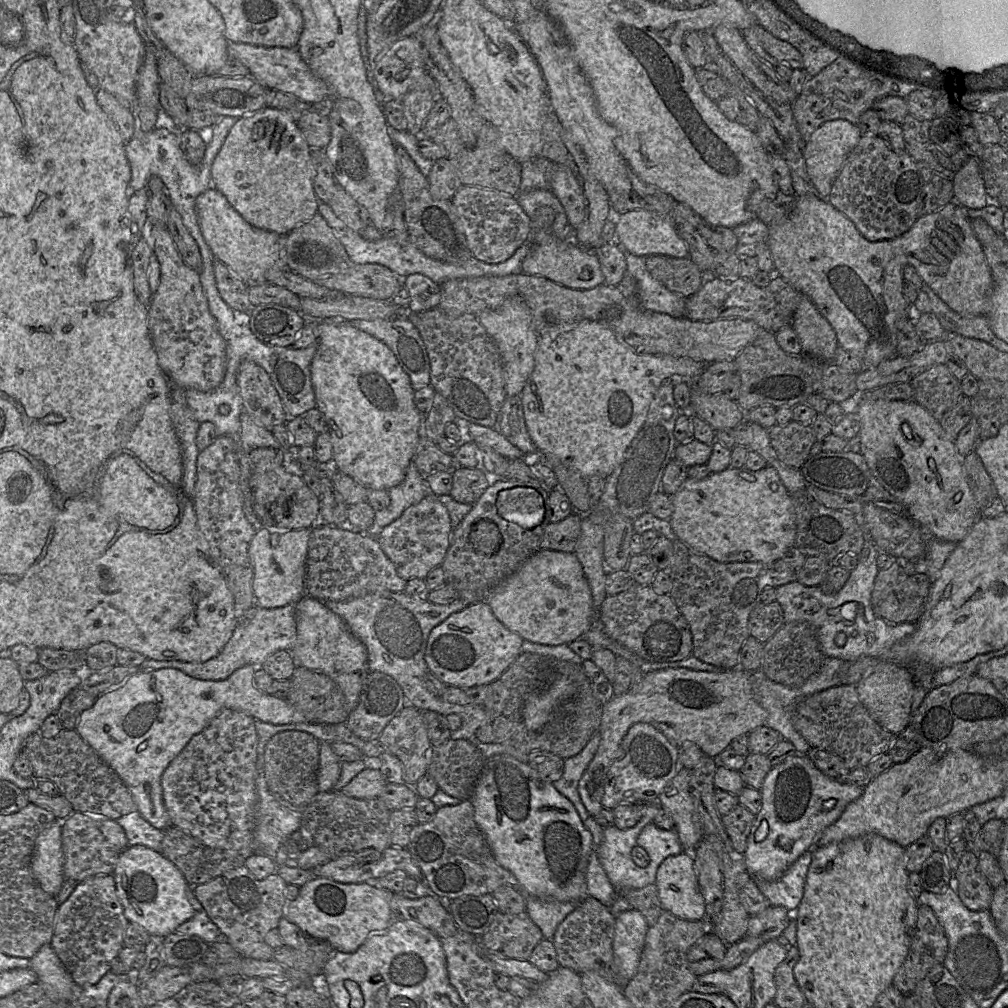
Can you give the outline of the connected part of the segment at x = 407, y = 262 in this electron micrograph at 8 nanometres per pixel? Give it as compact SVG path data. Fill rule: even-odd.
M319 202L318 213L322 215L327 224L335 232L336 236L345 247L350 259L354 263L379 264L387 267L401 278L406 278L412 274L421 274L439 285L452 279L522 274L522 262L530 251L530 243L526 243L519 247L509 259L502 263L489 264L481 262L475 258L470 258L462 265L454 265L426 256L411 240L407 243L399 243L396 238L390 236L384 236L383 238L374 241L366 240L339 219L334 213L332 207L324 202Z

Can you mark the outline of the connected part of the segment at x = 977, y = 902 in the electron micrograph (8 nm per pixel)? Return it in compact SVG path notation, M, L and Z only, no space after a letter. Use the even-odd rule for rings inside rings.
M979 870L968 874L964 880L958 881L956 891L969 910L989 910L994 889Z

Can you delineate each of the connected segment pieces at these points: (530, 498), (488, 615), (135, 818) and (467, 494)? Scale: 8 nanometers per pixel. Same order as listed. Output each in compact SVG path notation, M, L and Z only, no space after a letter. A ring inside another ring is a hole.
M516 487L503 490L497 497L498 514L525 529L534 529L550 523L552 510L549 492L544 488Z
M481 601L451 614L431 630L424 659L428 670L446 685L471 688L498 679L522 653L523 641L495 617L486 601Z
M132 812L116 820L123 827L129 845L144 845L161 852L163 831L151 825L138 812Z
M458 467L452 473L452 489L449 495L457 502L474 504L490 486L482 469Z

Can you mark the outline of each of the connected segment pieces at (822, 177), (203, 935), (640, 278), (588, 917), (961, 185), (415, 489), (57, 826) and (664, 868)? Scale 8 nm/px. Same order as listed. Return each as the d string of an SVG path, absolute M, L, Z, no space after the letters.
M844 119L823 123L803 145L806 170L811 182L821 198L827 199L834 180L839 174L847 156L855 148L862 136L859 126Z
M192 886L188 888L188 900L194 909L194 915L179 925L174 933L199 936L209 946L216 941L228 943L227 937L222 934L218 926L212 922L203 905L196 898Z
M625 252L626 274L634 278L639 306L643 309L683 318L687 297L668 290L652 276L646 267L646 258Z
M589 896L579 902L576 909L558 925L552 940L559 966L571 969L579 974L587 971L595 972L610 983L624 989L630 980L626 980L619 975L619 968L614 963L613 938L615 921L616 917L611 913L610 909L597 899Z
M970 157L952 177L954 201L966 210L981 209L991 199L988 196L980 169L980 158Z
M411 461L404 480L388 490L389 506L375 512L373 524L365 531L365 534L377 538L385 526L399 518L407 508L418 504L427 496L430 492L425 482L426 476L428 475L422 475Z
M55 820L37 837L30 862L35 880L45 892L54 897L65 881L63 864L62 822Z
M692 852L667 857L657 870L655 885L663 909L681 919L704 921L705 901Z

